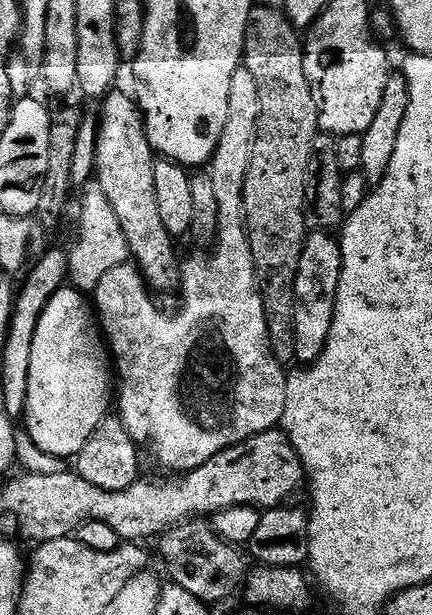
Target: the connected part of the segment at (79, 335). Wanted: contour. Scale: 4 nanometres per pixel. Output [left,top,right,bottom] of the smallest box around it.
[22,285,114,457]

